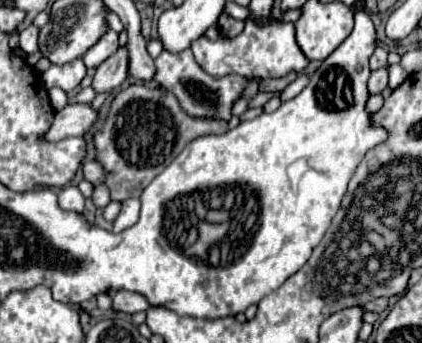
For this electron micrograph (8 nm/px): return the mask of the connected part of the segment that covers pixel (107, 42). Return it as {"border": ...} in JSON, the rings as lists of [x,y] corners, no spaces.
{"border":[[[107,28],[107,32],[99,38],[99,42],[85,52],[83,62],[87,68],[97,68],[103,60],[107,60],[111,54],[115,54],[117,48],[119,48],[119,34],[111,28]]]}

